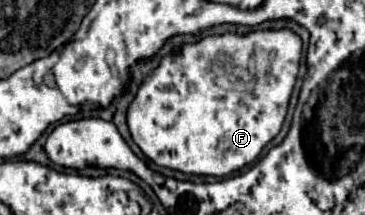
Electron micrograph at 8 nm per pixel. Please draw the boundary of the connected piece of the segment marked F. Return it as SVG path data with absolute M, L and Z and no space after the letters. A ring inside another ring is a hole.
M288 28L206 36L194 44L182 44L180 52L160 58L158 68L144 78L134 100L128 104L126 122L132 140L154 164L184 174L225 177L240 170L242 166L252 164L262 148L280 132L296 82L300 56L302 40Z

